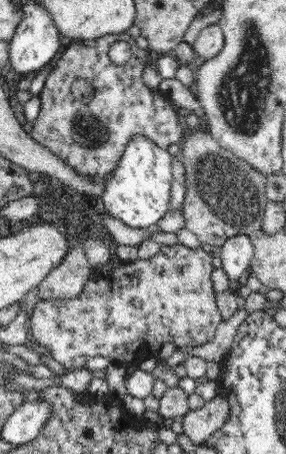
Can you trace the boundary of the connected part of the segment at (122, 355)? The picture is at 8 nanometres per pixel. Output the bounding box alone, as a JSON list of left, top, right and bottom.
[29,245,221,369]

